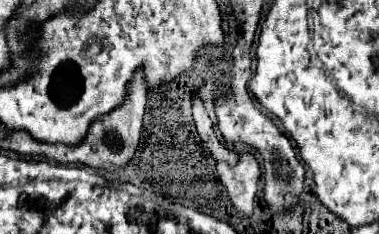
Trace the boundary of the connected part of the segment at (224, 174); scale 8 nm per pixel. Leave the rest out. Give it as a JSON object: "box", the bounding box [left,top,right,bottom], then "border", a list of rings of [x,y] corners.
{"box":[217,155,261,217],"border":[[[241,155],[237,167],[227,167],[225,163],[217,163],[217,173],[223,187],[229,193],[233,207],[245,217],[251,217],[261,177],[257,159],[253,155]]]}

